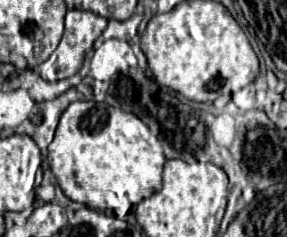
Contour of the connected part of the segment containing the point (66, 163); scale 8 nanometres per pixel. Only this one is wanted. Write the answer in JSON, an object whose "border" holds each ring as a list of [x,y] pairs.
{"border":[[[94,100],[72,102],[60,116],[54,140],[48,146],[48,162],[52,174],[56,176],[62,192],[80,204],[86,204],[94,210],[112,210],[118,218],[126,220],[126,214],[144,198],[152,196],[162,188],[162,166],[166,162],[158,138],[152,136],[148,126],[136,118],[132,112],[108,106]]]}

